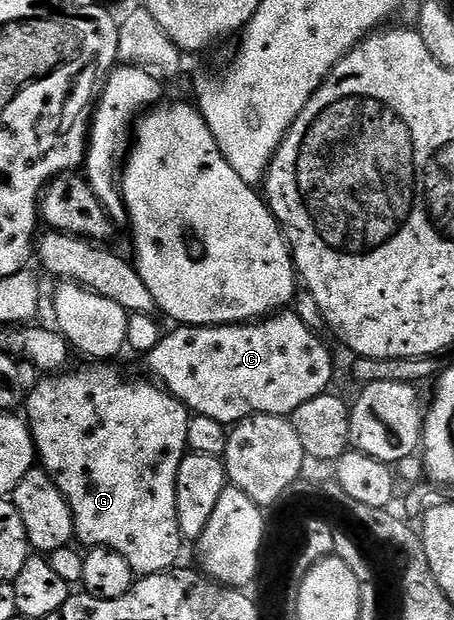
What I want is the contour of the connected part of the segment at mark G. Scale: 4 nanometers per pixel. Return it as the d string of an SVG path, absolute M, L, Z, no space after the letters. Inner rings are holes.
M86 365L79 371L65 370L63 373L50 373L42 377L35 388L28 392L24 404L24 418L30 424L30 432L34 438L34 450L37 462L43 471L46 471L52 481L64 493L68 505L72 509L74 518L74 537L79 544L86 543L87 548L107 547L116 553L120 553L132 565L135 576L161 575L175 566L178 554L182 551L184 540L180 533L180 521L176 513L176 473L180 473L182 458L188 453L186 442L188 441L188 425L192 418L191 412L186 410L181 401L175 395L170 394L165 387L157 382L146 379L129 379L121 375L114 365Z

